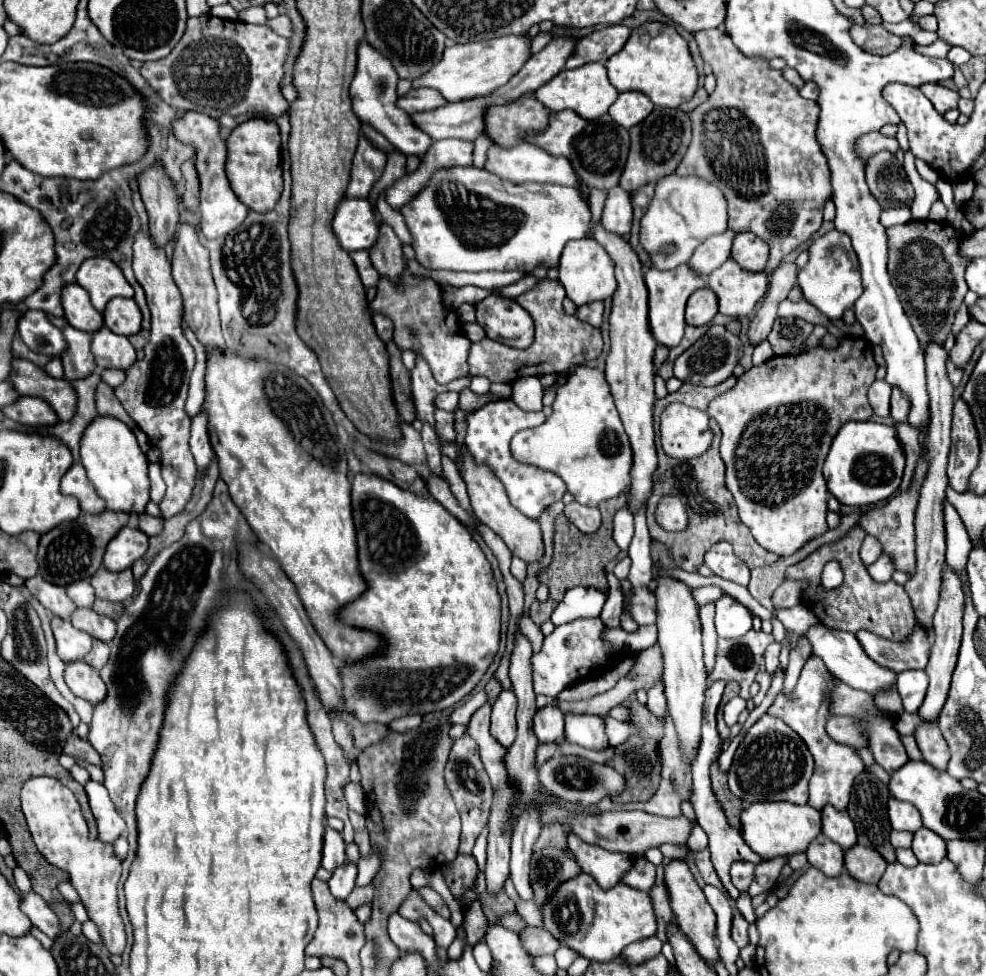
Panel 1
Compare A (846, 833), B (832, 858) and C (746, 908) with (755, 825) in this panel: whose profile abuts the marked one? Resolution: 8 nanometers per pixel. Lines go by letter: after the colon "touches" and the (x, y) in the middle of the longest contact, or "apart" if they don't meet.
A: touches (821, 821)
B: touches (812, 840)
C: apart

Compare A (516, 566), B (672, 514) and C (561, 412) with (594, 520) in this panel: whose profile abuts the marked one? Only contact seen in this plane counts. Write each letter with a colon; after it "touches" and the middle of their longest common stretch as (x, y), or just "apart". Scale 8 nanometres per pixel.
A: apart
B: apart
C: touches (585, 504)

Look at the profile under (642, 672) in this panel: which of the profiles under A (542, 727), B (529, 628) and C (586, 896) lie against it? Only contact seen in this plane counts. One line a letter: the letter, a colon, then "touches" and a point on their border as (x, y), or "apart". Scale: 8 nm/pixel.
A: touches (560, 708)
B: apart
C: apart

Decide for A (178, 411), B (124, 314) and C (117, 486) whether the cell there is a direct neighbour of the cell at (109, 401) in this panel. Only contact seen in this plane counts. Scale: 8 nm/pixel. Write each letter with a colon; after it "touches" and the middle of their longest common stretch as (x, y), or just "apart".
A: touches (123, 407)
B: apart
C: touches (118, 420)

